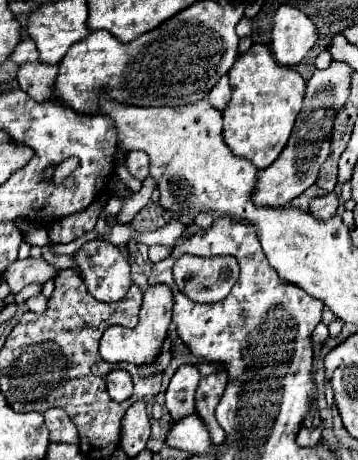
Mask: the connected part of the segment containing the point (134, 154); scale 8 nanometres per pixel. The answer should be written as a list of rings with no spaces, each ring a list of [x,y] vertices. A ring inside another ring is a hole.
[[[130,151],[126,155],[126,161],[124,161],[126,169],[140,181],[144,181],[148,177],[148,155],[144,155],[144,151]]]

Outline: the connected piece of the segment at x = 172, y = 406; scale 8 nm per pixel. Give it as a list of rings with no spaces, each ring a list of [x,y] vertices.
[[[180,365],[166,389],[166,409],[178,421],[194,413],[194,391],[198,387],[200,373],[194,365]]]

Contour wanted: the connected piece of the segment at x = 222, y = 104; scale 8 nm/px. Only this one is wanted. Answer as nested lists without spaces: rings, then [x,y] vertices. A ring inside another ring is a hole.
[[[228,77],[220,79],[220,83],[216,83],[216,87],[210,91],[208,95],[208,101],[218,109],[218,111],[224,111],[228,101],[230,101],[230,83],[228,83]]]

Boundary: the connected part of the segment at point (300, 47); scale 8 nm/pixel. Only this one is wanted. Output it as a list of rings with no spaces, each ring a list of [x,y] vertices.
[[[286,5],[286,55],[276,55],[276,61],[282,65],[298,65],[316,39],[318,31],[314,23],[302,11]]]

